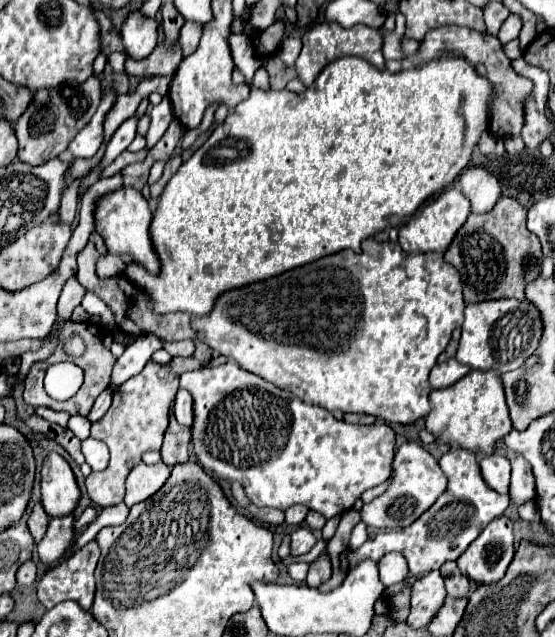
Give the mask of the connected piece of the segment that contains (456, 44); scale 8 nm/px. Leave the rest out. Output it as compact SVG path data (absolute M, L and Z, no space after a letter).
M440 26L440 28L428 30L424 40L420 42L418 52L412 56L406 56L404 62L410 62L410 66L420 66L420 64L436 58L436 52L444 52L444 50L454 50L454 52L462 54L468 62L486 66L488 80L496 86L496 96L494 96L492 114L490 114L490 132L502 140L510 138L510 136L512 138L520 136L520 130L524 126L524 102L532 94L532 82L514 72L512 62L504 54L500 40L490 36L488 32L478 32L478 30L464 28L464 26Z

